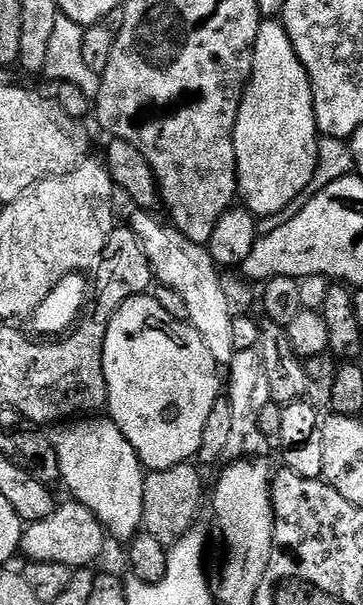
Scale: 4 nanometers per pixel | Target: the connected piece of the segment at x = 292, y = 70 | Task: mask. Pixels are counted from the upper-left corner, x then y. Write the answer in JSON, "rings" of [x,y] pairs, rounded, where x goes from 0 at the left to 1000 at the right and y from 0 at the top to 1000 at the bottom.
{"rings":[[[733,31],[711,43],[711,56],[705,58],[705,71],[700,73],[700,116],[689,126],[689,137],[678,144],[678,154],[667,159],[661,170],[661,183],[650,197],[650,210],[645,212],[645,241],[650,243],[650,269],[656,271],[656,317],[664,321],[661,332],[675,344],[700,354],[702,360],[755,359],[763,352],[785,354],[799,337],[829,322],[840,312],[851,314],[862,302],[865,284],[876,269],[876,235],[882,221],[876,218],[876,197],[865,188],[865,152],[860,150],[860,137],[854,127],[843,122],[843,112],[835,111],[810,78],[804,64],[793,58],[793,51],[780,45],[774,33]]]}

